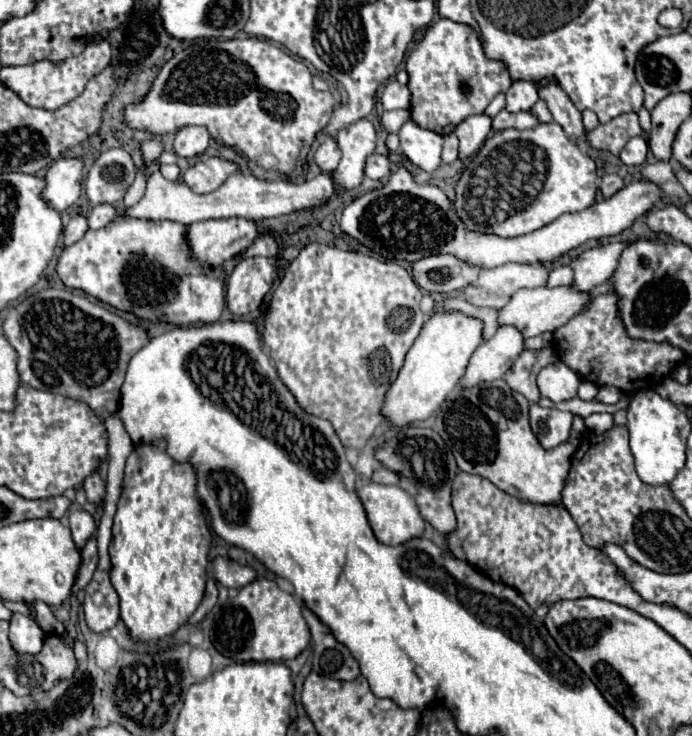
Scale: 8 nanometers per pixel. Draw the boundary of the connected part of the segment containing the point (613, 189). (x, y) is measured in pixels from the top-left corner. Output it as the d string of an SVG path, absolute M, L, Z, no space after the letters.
M606 174L602 178L602 184L600 184L600 192L604 198L610 198L612 194L616 194L620 188L624 188L624 180L618 176L618 174Z

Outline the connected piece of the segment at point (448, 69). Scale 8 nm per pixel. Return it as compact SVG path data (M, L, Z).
M438 18L428 28L424 38L408 56L406 72L410 76L408 88L412 94L412 120L422 128L434 130L442 136L454 132L464 118L482 114L492 98L498 92L506 92L512 84L506 64L484 54L478 34L468 24L448 18Z

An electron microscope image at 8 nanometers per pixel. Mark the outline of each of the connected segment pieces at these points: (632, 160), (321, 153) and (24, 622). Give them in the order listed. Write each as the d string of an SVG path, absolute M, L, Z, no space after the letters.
M642 136L630 138L630 142L624 146L624 150L620 152L620 160L626 166L640 166L646 162L646 154L648 154L648 144Z
M328 138L326 142L322 142L322 146L316 150L316 156L314 156L320 170L328 174L336 170L336 166L340 164L340 158L342 158L342 152L336 144L336 138Z
M14 614L10 620L10 644L18 654L38 654L42 650L42 630L30 618L22 614Z

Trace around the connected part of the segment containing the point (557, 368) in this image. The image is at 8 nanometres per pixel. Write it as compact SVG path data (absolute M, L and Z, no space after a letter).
M562 362L548 364L546 368L542 368L538 372L540 394L550 398L552 402L562 402L562 400L574 398L578 384L580 384L580 376Z

